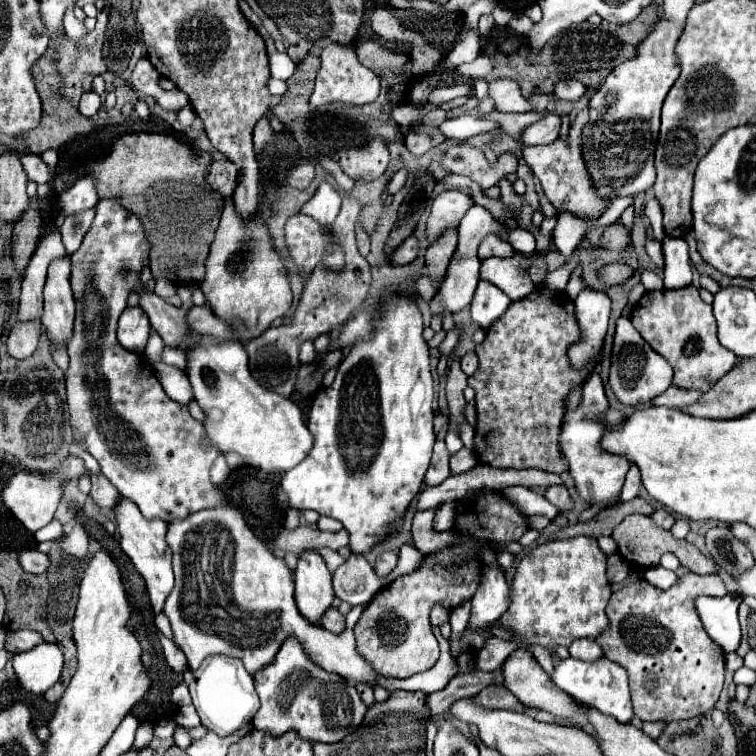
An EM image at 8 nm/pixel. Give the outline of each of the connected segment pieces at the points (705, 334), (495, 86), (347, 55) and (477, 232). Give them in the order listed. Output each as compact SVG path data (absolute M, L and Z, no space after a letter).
M696 286L646 292L632 308L630 320L640 336L670 362L674 368L674 386L678 388L708 392L738 360L718 342L712 306L700 298Z
M500 78L490 82L490 94L496 102L498 112L530 112L534 106L520 94L520 88L514 80Z
M330 44L322 50L321 68L318 78L315 80L315 87L310 96L312 106L320 104L330 104L330 102L344 102L344 104L354 104L362 106L366 102L374 102L380 94L380 78L362 66L356 58L356 52L352 46L340 46L340 44Z
M472 206L468 208L468 212L464 214L464 218L460 220L458 226L458 245L455 253L449 262L447 268L447 276L438 292L438 296L430 302L430 310L434 316L444 316L444 314L456 314L462 308L466 308L472 302L474 290L478 286L478 270L480 270L480 260L478 260L478 244L486 234L498 234L502 230L500 222L496 218L492 218L492 214L482 208L482 206Z

